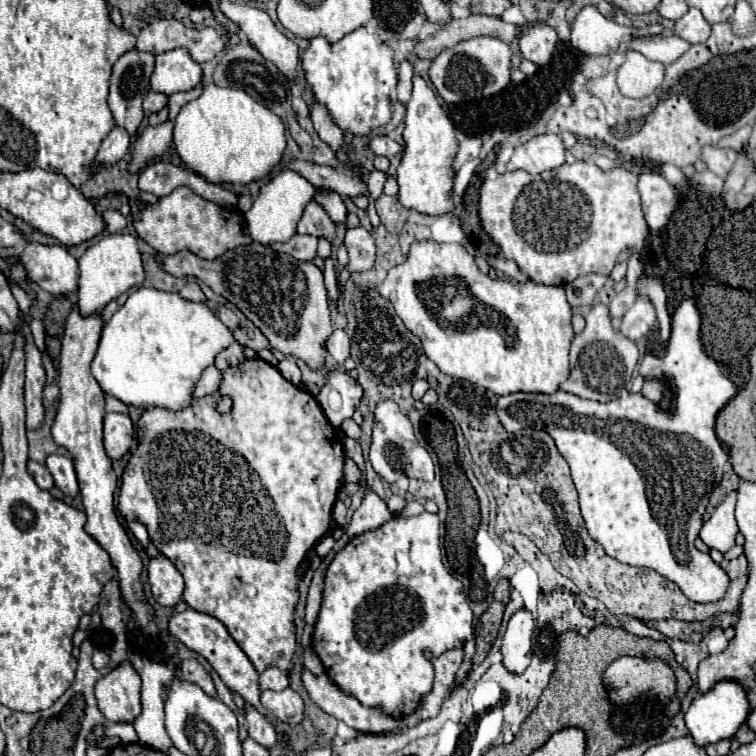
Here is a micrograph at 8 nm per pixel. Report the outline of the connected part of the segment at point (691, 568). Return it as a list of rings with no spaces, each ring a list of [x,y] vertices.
[[[686,299],[678,310],[674,312],[672,316],[672,336],[668,340],[668,346],[664,350],[664,356],[658,358],[651,352],[647,352],[638,368],[638,374],[644,378],[657,378],[670,380],[670,384],[674,386],[676,394],[674,394],[674,410],[672,412],[664,412],[658,404],[642,398],[642,394],[626,394],[626,396],[620,396],[616,400],[610,400],[610,402],[594,402],[594,400],[584,400],[584,398],[578,398],[574,394],[566,394],[562,390],[556,390],[554,394],[524,394],[524,392],[518,392],[518,394],[508,394],[508,396],[500,396],[498,398],[498,418],[502,422],[502,426],[508,430],[508,432],[518,432],[522,428],[536,428],[536,430],[546,430],[560,454],[564,456],[564,460],[570,464],[570,470],[572,470],[572,480],[574,480],[574,486],[580,494],[580,510],[582,510],[582,518],[584,518],[584,526],[590,534],[592,540],[596,540],[604,552],[612,558],[616,558],[618,562],[622,564],[628,564],[628,566],[644,566],[644,568],[652,568],[656,570],[658,574],[662,574],[666,580],[672,580],[678,584],[678,588],[686,594],[686,598],[690,598],[692,602],[716,602],[720,600],[724,594],[726,594],[726,588],[728,588],[728,574],[708,556],[708,554],[702,554],[700,550],[696,550],[694,546],[694,540],[698,538],[698,532],[702,528],[702,516],[704,516],[704,510],[706,510],[706,504],[708,504],[708,496],[710,496],[710,488],[712,484],[718,484],[724,476],[724,470],[728,466],[728,452],[724,452],[722,444],[718,442],[718,436],[714,432],[714,422],[716,422],[716,414],[718,410],[722,410],[722,406],[736,394],[736,386],[728,380],[714,358],[710,358],[706,352],[704,352],[701,338],[700,338],[700,325],[701,317],[698,311],[696,301],[694,299]]]

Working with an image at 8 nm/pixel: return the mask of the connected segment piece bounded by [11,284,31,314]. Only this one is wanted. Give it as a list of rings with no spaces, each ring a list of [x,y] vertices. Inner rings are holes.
[[[13,284],[11,286],[11,291],[18,303],[20,311],[27,314],[31,305],[31,300],[28,294],[26,294],[18,284]]]

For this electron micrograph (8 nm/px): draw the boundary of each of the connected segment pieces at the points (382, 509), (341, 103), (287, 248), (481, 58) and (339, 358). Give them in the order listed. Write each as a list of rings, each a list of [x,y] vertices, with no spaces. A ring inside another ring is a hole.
[[[366,492],[364,498],[362,498],[360,508],[352,514],[352,520],[350,520],[350,524],[348,524],[346,534],[348,534],[350,538],[354,538],[354,536],[358,536],[358,534],[376,530],[376,528],[380,528],[382,524],[386,524],[392,516],[394,516],[394,514],[388,510],[386,502],[384,502],[376,492]]]
[[[366,28],[346,34],[342,40],[328,44],[316,36],[300,58],[306,84],[316,104],[324,106],[332,122],[354,136],[366,136],[374,128],[386,126],[392,116],[390,92],[398,84],[394,66],[394,50]]]
[[[294,234],[288,242],[274,242],[271,248],[275,252],[290,254],[296,260],[304,260],[304,262],[312,262],[316,256],[316,248],[318,248],[318,240],[314,236],[302,236],[302,234]]]
[[[478,36],[472,40],[464,40],[450,50],[444,50],[436,56],[430,66],[430,80],[436,86],[438,94],[452,104],[482,100],[502,92],[510,84],[510,68],[512,68],[512,48],[500,38]]]
[[[334,330],[334,334],[326,342],[326,350],[338,364],[344,364],[344,360],[350,356],[350,338],[344,330]]]

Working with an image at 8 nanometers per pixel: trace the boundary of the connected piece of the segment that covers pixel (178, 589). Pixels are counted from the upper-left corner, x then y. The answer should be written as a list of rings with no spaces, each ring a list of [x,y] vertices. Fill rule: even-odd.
[[[164,556],[150,560],[148,582],[154,598],[182,598],[184,578]]]

